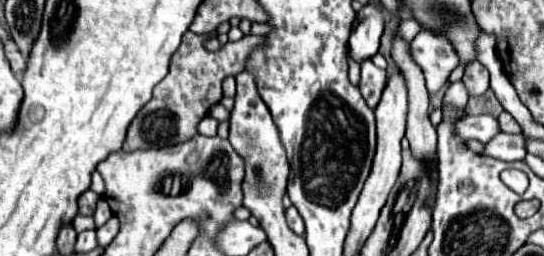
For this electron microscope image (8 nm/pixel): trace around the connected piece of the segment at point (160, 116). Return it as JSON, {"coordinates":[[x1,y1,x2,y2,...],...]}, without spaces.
{"coordinates":[[187,31,183,35,183,41,179,49,171,57,169,73,167,77,153,89,153,99,139,109,135,119,131,121,123,149,135,151,135,149,155,149,155,147,167,147,177,145,183,141,193,139,199,135,197,125,203,117,207,117,209,109,221,101,221,81,227,75,237,75,245,69,245,63,255,47,259,47,265,39,257,35,247,35,241,41,225,43,223,49,217,53,209,53,205,49,205,41,217,37,217,31,207,35,197,35]]}

